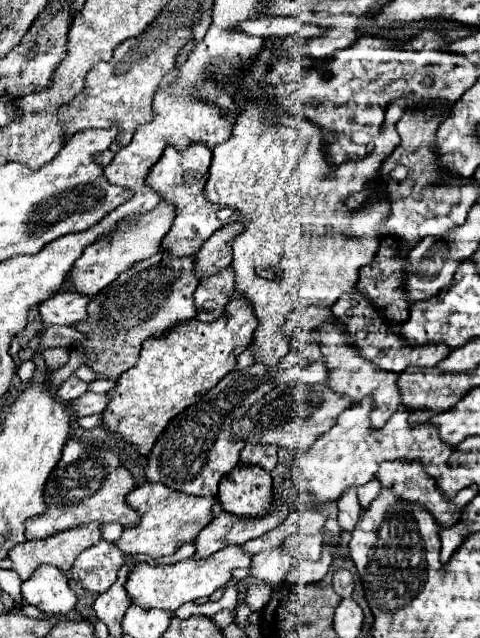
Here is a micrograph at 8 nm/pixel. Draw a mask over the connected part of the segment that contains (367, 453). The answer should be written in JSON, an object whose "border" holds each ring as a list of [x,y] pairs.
{"border":[[[364,400],[352,404],[338,416],[336,424],[312,444],[310,450],[296,452],[290,480],[300,492],[310,492],[316,502],[338,500],[348,486],[360,486],[372,480],[384,460],[422,460],[428,468],[428,474],[434,478],[448,470],[448,456],[454,454],[454,450],[448,450],[448,446],[440,442],[436,426],[430,422],[412,426],[408,422],[408,410],[402,408],[386,422],[386,426],[372,428],[370,412],[372,406],[364,406]]]}

